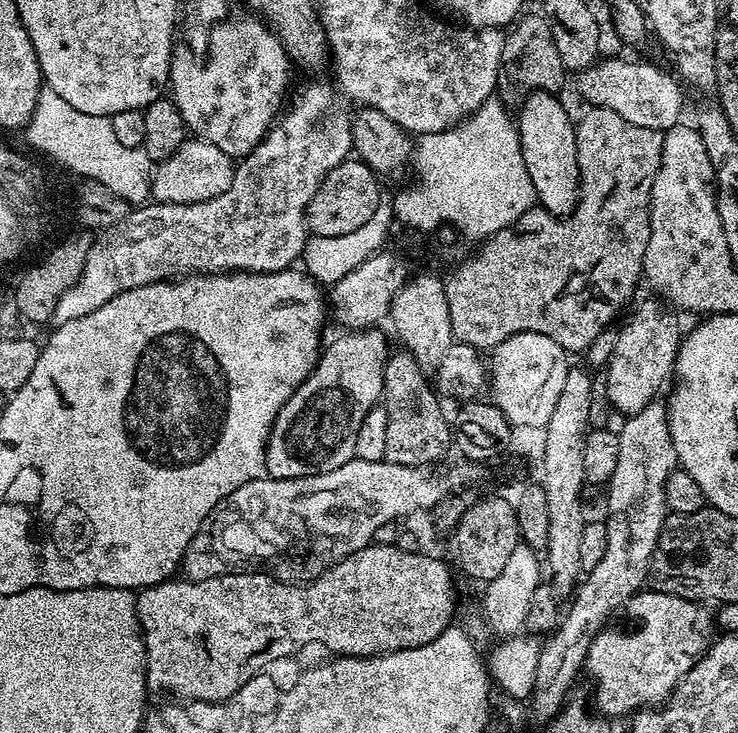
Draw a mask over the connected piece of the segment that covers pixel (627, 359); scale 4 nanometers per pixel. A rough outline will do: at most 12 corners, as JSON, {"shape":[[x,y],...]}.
{"shape":[[642,301],[619,325],[606,391],[625,418],[669,383],[681,317]]}

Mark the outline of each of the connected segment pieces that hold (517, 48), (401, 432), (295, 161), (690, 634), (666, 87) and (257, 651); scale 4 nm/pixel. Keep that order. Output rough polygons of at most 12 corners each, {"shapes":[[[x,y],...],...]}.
{"shapes":[[[547,15],[504,37],[498,96],[559,93],[566,69]],[[407,350],[384,371],[389,464],[441,463],[454,428]],[[310,85],[226,194],[148,202],[87,245],[57,325],[189,274],[303,257],[349,113]],[[641,590],[636,629],[596,635],[605,717],[668,699],[709,647],[695,600]],[[604,60],[575,77],[589,105],[665,133],[684,92],[654,64]],[[371,543],[291,588],[264,570],[135,593],[148,688],[218,703],[271,644],[434,642],[440,560]]]}

